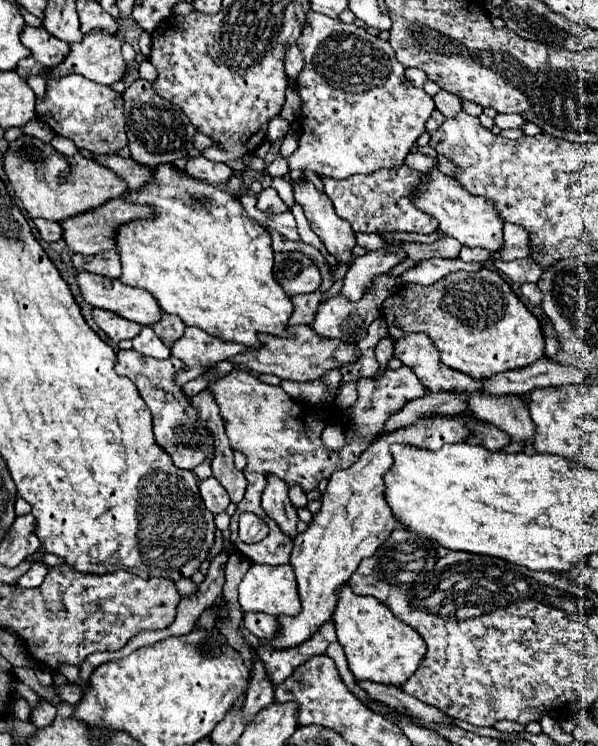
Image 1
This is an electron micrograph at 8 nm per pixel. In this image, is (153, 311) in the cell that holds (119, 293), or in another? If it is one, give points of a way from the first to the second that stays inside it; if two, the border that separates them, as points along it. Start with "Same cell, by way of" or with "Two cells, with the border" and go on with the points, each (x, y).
Same cell, by way of (135, 299)

